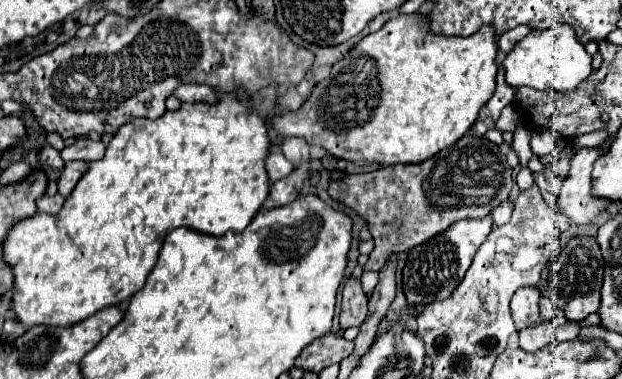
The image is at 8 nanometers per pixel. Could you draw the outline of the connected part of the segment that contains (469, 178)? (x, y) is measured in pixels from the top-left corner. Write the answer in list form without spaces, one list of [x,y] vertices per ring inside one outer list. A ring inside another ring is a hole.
[[[468,132],[468,136],[462,136],[454,146],[422,164],[398,164],[368,174],[344,176],[330,184],[328,194],[366,220],[374,240],[366,268],[380,272],[392,254],[406,252],[430,240],[454,220],[488,216],[492,208],[510,198],[512,184],[512,168],[502,150],[486,138],[472,142]]]

